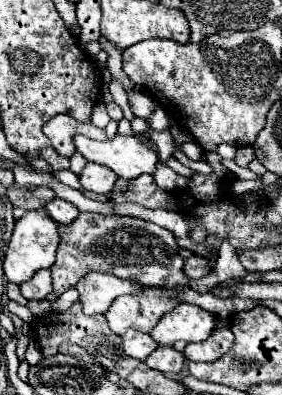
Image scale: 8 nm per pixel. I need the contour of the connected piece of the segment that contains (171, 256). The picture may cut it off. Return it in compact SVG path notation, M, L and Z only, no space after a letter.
M81 212L71 224L59 224L59 250L57 260L51 266L53 290L63 294L73 288L87 272L111 272L119 278L131 278L139 286L153 288L187 288L191 278L183 272L185 258L179 254L179 246L173 234L153 222L145 222L131 216L111 216Z

